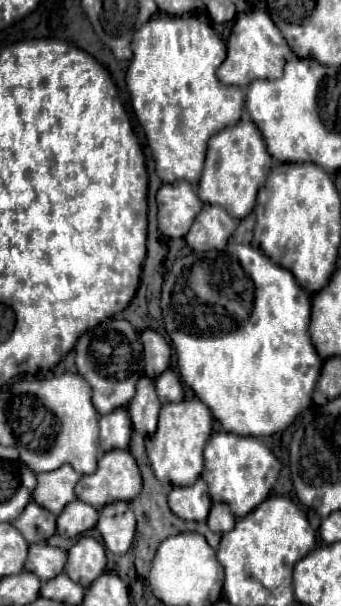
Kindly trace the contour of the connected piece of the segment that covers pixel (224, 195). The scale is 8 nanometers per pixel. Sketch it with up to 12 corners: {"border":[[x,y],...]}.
{"border":[[245,117],[209,139],[197,193],[245,219],[271,157]]}

